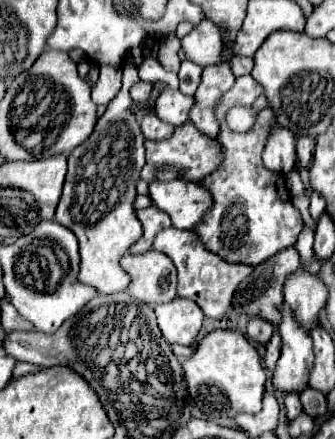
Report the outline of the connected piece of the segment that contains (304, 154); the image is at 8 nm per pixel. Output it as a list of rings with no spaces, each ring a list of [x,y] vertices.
[[[299,136],[297,138],[297,162],[301,166],[309,166],[309,162],[313,158],[315,144],[317,144],[317,140],[313,136]]]

